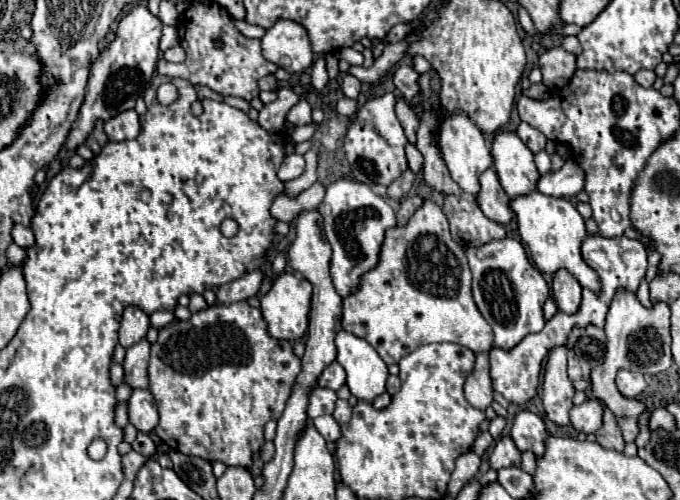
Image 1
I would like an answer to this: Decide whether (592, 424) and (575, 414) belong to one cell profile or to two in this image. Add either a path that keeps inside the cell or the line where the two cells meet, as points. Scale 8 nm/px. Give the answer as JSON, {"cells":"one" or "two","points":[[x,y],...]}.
{"cells":"one","points":[[588,413]]}

